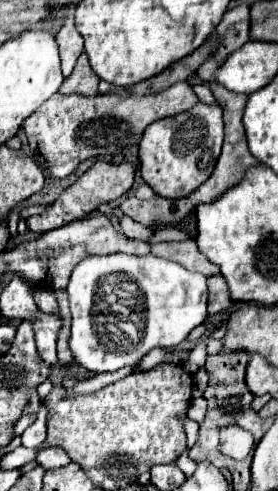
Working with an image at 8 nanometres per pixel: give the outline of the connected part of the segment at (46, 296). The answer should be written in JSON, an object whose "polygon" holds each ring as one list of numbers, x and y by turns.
{"polygon":[[36,288,36,290,34,290,34,300,36,300,38,308,40,308,42,312,46,312,46,314,58,314,58,312,60,312,58,300,56,300,54,292,48,290,48,288]]}

